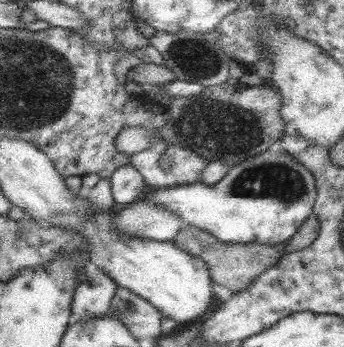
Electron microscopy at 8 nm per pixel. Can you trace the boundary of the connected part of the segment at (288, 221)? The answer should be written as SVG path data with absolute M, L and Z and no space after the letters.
M268 149L258 155L252 157L252 159L247 159L240 162L236 167L232 167L226 172L226 176L220 179L216 184L202 184L196 182L190 185L177 186L165 189L156 189L152 191L150 195L144 197L144 201L147 203L156 203L165 209L168 209L171 213L174 213L183 224L188 224L189 226L194 226L202 231L207 231L210 235L216 237L222 243L232 243L232 244L250 244L256 243L258 245L268 245L281 248L285 243L287 243L291 237L296 234L299 227L304 224L313 215L313 206L315 205L317 199L317 188L315 184L315 178L312 173L308 171L303 165L300 165L292 156L284 153L278 149Z

